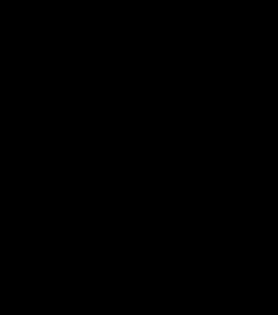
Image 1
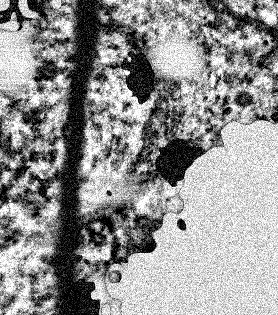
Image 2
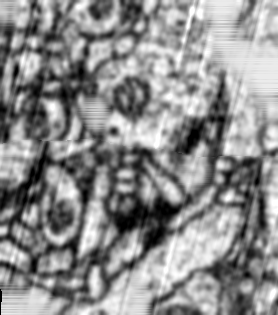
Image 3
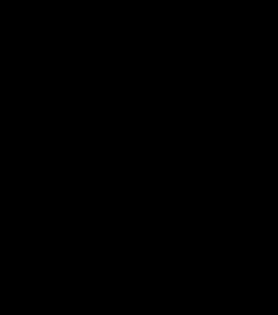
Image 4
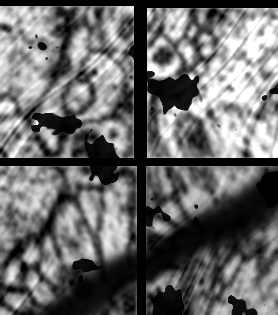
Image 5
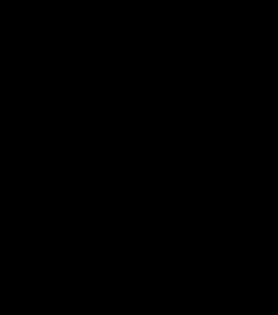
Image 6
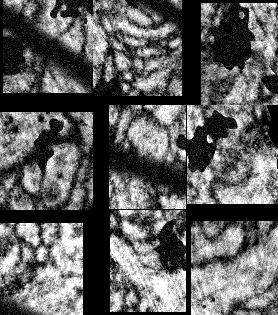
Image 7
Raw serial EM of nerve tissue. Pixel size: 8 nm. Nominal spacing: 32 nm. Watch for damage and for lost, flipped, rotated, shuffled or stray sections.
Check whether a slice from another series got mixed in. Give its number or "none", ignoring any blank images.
2

